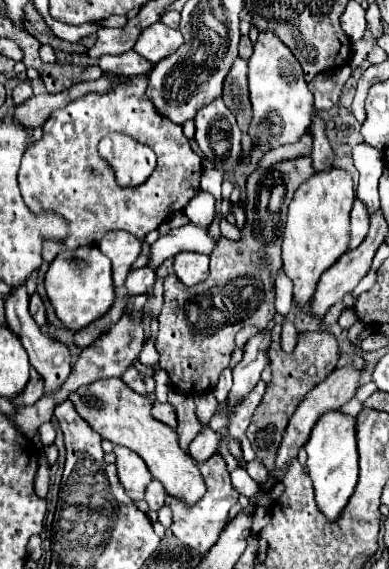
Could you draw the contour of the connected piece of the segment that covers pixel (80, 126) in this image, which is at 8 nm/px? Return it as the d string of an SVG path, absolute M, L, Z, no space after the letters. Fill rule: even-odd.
M136 75L106 95L88 93L54 111L44 123L42 139L32 143L24 153L18 173L24 203L30 209L54 209L70 223L66 241L44 241L42 257L46 263L52 263L62 251L98 245L102 237L114 229L128 231L144 241L150 231L158 229L172 213L184 209L198 193L202 159L182 135L182 125L174 125L154 113L154 105L146 99L146 85L148 77ZM110 133L124 133L154 149L158 167L146 183L138 187L118 185L114 169L98 153L98 143Z

